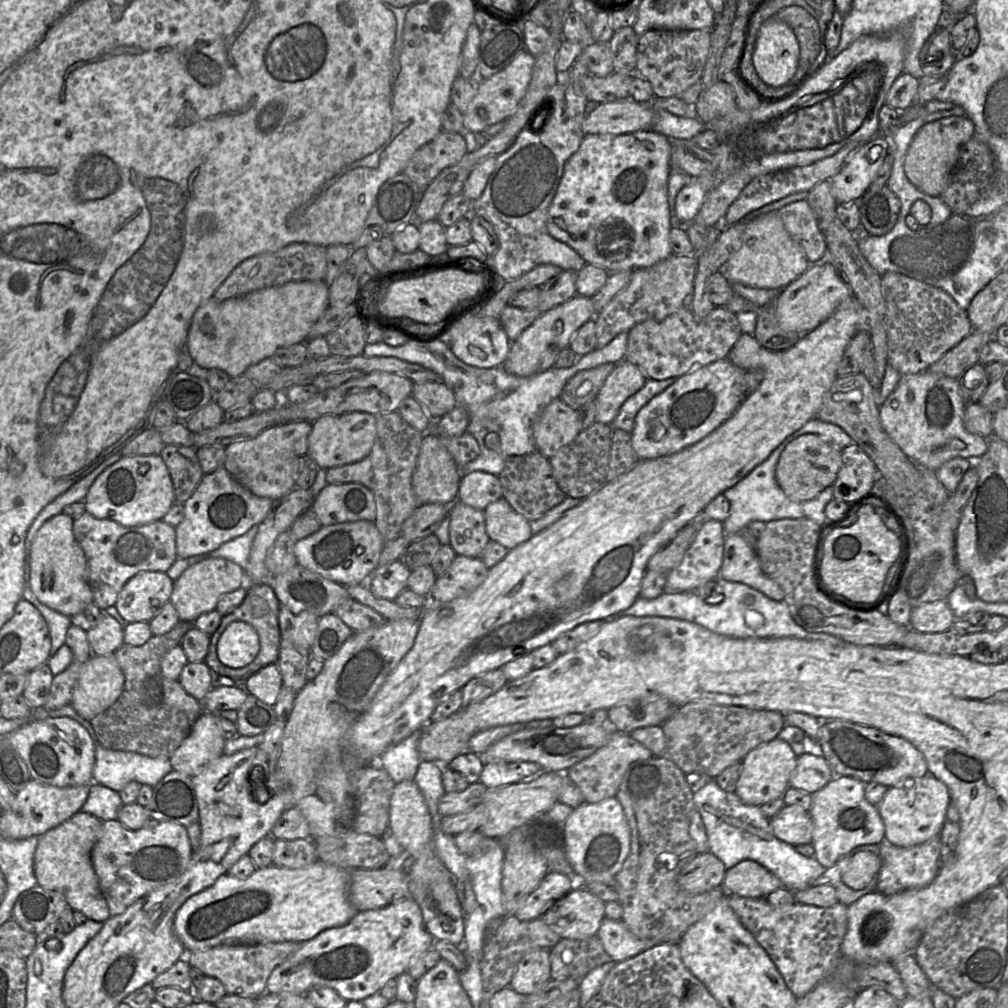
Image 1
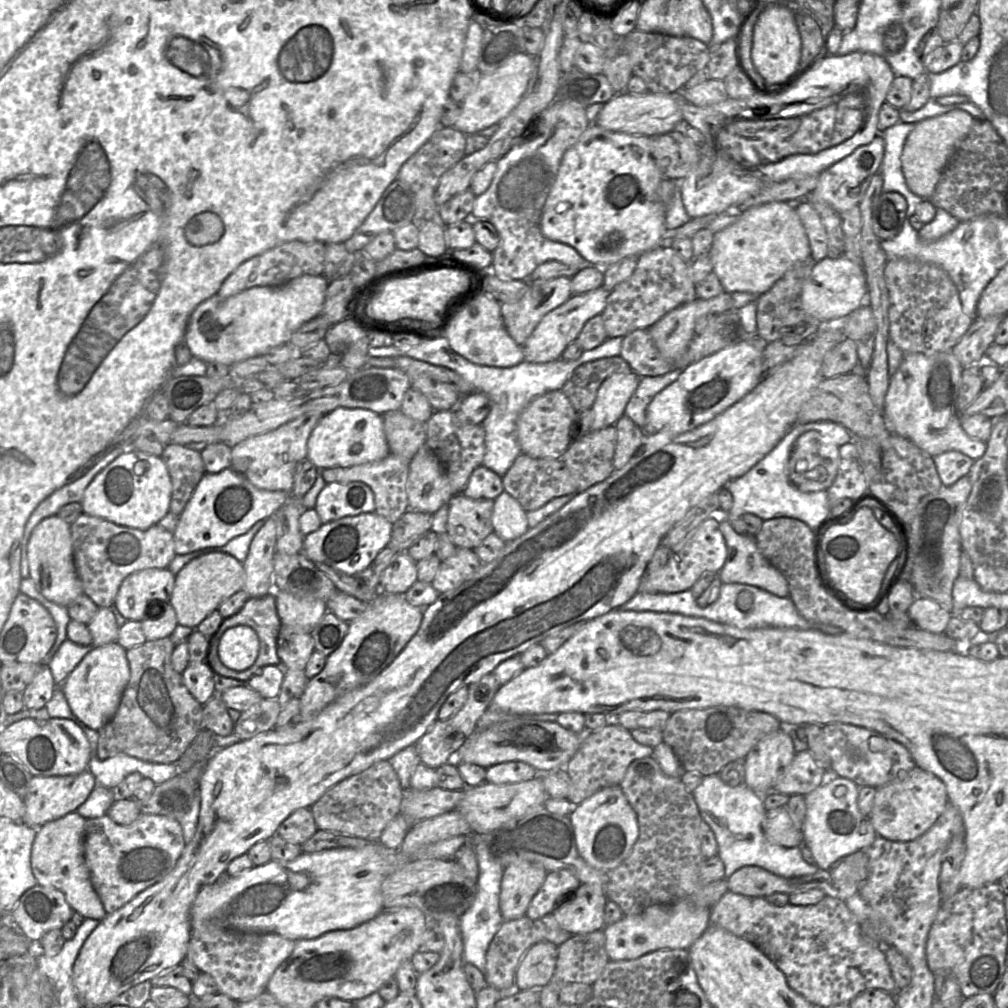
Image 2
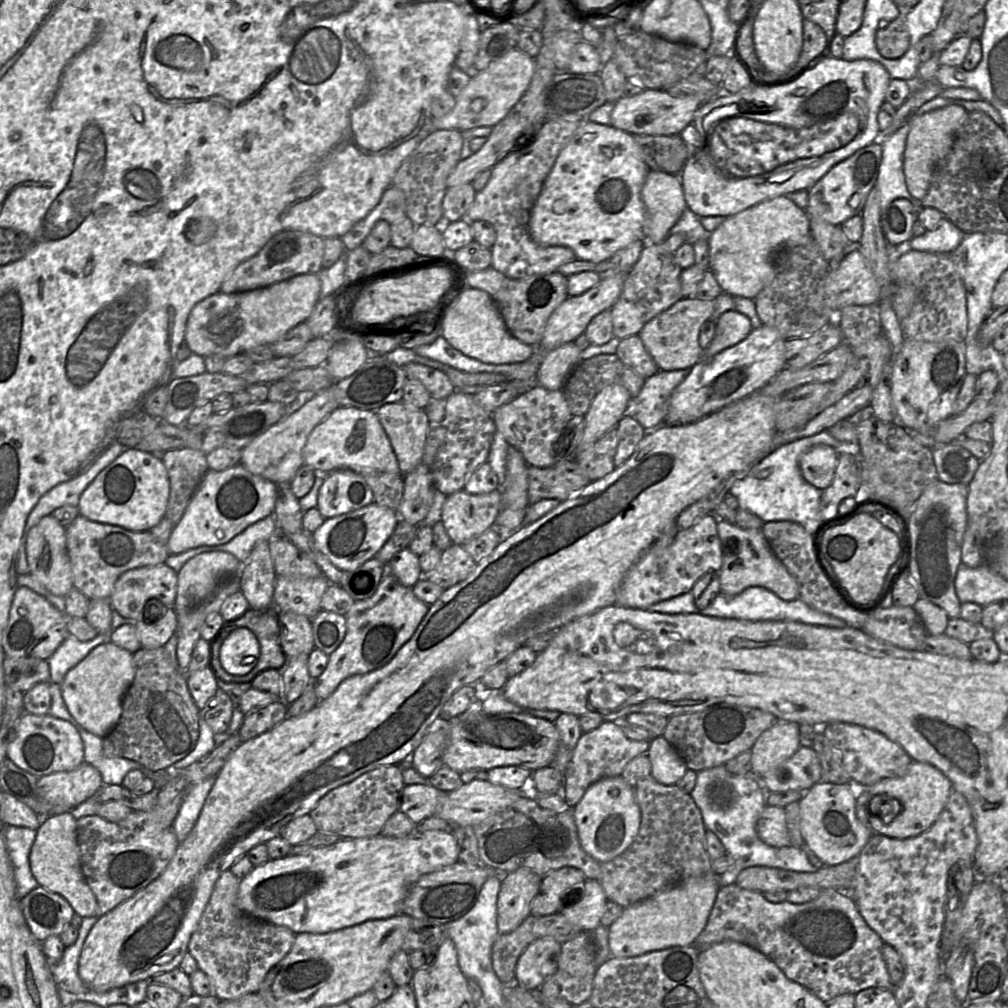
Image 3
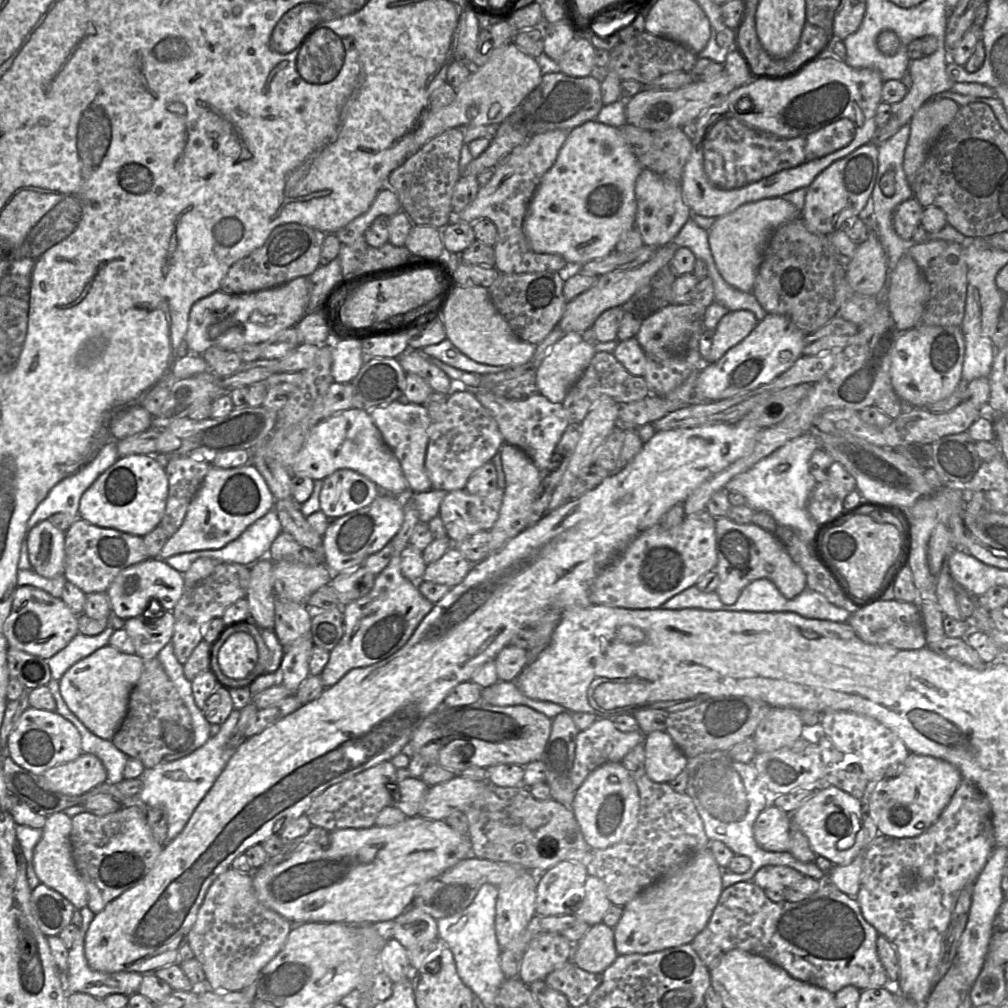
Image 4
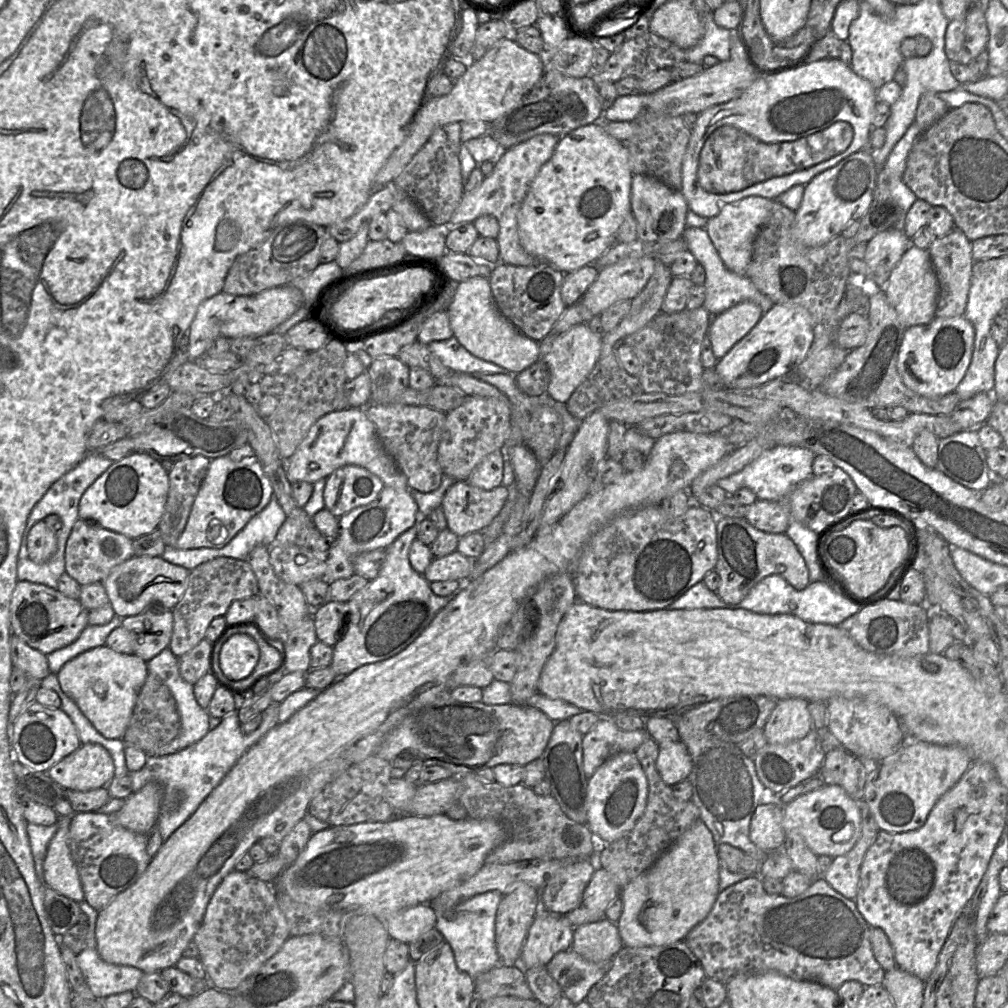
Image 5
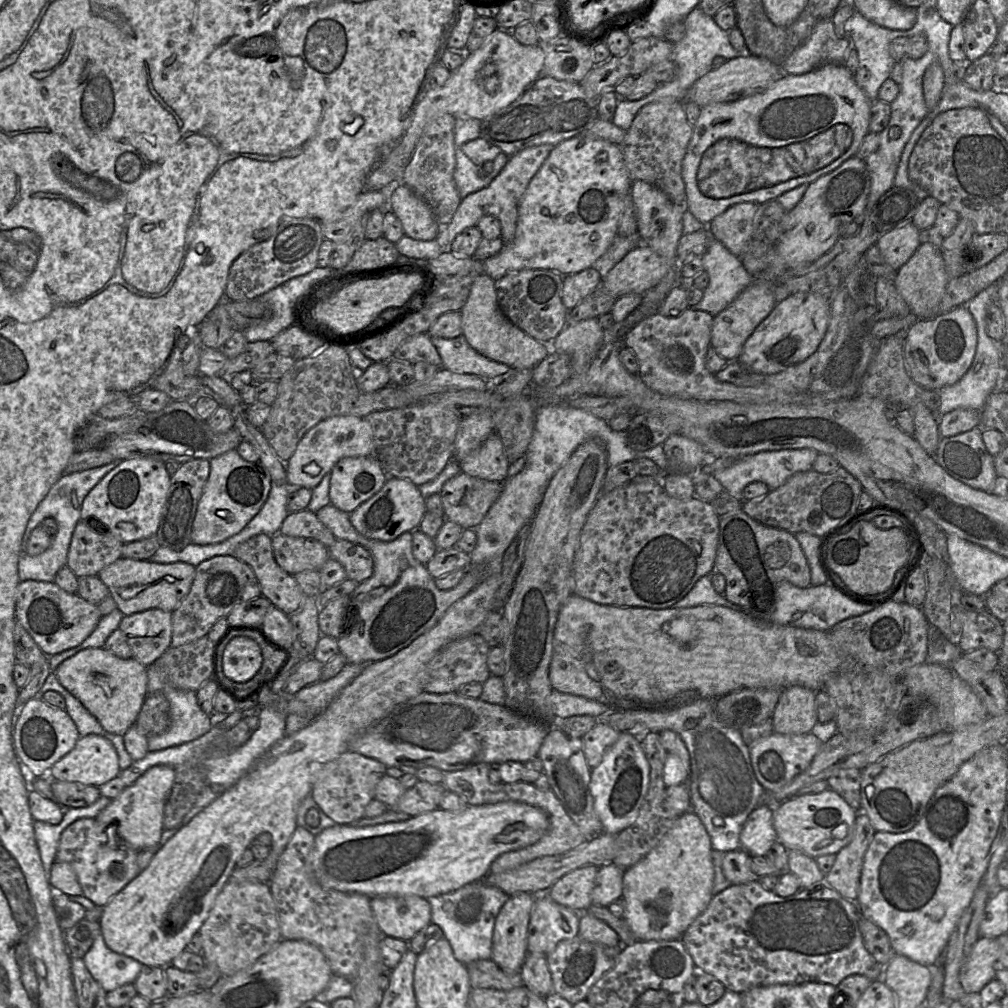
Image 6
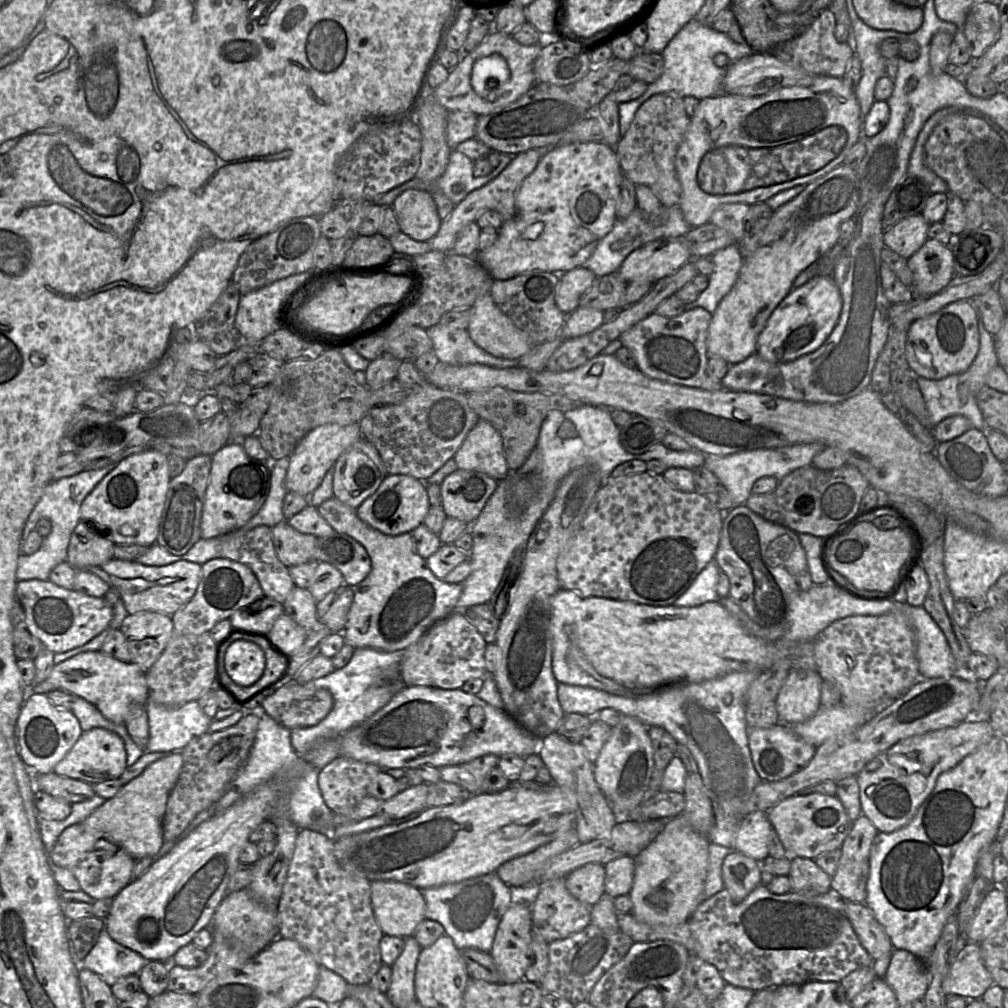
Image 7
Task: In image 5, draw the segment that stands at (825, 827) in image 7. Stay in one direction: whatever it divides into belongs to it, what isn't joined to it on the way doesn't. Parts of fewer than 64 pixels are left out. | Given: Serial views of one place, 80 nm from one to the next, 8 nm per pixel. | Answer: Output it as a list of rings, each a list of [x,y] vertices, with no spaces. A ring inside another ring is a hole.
[[[825,784],[783,805],[783,827],[786,832],[797,831],[816,856],[834,858],[850,851],[859,839],[860,802],[853,799],[841,786]]]

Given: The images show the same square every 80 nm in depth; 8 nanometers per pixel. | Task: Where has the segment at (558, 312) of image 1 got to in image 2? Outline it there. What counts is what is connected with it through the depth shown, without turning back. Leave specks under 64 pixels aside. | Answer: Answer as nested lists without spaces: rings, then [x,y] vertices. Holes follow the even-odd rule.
[[[602,286],[584,294],[573,294],[565,303],[547,313],[522,345],[525,361],[548,363],[558,360],[567,346],[576,340],[585,323],[603,312],[609,294]]]

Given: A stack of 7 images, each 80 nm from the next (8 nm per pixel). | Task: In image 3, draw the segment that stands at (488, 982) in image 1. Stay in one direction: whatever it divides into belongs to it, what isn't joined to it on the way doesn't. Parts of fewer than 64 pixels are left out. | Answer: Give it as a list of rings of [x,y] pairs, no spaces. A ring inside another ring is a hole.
[[[560,913],[544,916],[529,915],[512,932],[499,934],[492,946],[492,967],[504,984],[515,981],[518,959],[525,948],[539,938],[552,938],[561,944],[582,931]]]

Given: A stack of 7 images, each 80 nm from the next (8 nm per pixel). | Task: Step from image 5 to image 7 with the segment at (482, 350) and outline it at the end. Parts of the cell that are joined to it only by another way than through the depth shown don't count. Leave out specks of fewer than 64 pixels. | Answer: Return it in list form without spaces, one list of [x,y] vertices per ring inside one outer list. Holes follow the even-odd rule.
[[[490,293],[479,297],[470,307],[467,331],[473,342],[489,354],[505,359],[519,359],[533,344],[493,301]]]

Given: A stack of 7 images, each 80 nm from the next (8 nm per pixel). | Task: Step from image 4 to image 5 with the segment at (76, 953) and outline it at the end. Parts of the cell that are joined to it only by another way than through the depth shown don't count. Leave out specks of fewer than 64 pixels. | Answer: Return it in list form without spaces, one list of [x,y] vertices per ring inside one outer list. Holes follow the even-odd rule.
[[[86,900],[78,904],[89,919],[86,947],[77,954],[77,962],[93,995],[98,999],[104,999],[113,994],[135,991],[145,973],[136,967],[111,964],[101,958],[97,951],[95,936],[99,911]]]

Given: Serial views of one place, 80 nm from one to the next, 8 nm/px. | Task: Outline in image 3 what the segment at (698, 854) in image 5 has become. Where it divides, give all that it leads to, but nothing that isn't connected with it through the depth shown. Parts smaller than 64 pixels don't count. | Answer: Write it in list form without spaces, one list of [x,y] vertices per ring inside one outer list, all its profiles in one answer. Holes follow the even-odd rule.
[[[689,877],[623,908],[621,916],[608,928],[611,957],[630,958],[673,946],[694,946],[707,923],[719,888],[715,880]]]

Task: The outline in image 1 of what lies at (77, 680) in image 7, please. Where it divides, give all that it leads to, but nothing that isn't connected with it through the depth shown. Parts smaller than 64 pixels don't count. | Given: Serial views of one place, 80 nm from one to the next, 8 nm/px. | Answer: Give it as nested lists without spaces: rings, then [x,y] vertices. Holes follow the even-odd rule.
[[[92,655],[82,665],[71,705],[90,722],[118,700],[124,684],[125,676],[114,655]]]

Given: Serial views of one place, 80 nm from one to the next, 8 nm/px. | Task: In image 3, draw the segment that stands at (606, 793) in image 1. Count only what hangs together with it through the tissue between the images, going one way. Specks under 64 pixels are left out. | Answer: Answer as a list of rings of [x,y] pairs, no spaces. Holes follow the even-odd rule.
[[[603,721],[597,728],[582,733],[573,750],[571,760],[563,775],[563,797],[569,808],[573,808],[587,789],[595,782],[621,775],[623,769],[633,758],[646,754],[650,741],[631,740],[626,737],[619,721]]]

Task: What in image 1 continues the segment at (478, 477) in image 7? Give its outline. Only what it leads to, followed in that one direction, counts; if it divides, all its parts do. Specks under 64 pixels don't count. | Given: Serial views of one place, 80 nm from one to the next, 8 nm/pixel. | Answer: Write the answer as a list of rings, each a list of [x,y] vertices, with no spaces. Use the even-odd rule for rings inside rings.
[[[456,501],[450,506],[449,517],[450,545],[456,555],[481,559],[490,541],[484,511]]]

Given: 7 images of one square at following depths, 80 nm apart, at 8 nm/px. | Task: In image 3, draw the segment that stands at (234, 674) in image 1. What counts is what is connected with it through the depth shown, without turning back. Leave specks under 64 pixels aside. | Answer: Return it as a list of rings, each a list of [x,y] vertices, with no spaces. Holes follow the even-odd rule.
[[[274,607],[266,610],[252,608],[239,622],[240,627],[250,629],[257,637],[260,645],[260,656],[256,666],[243,677],[232,677],[219,667],[218,655],[215,659],[218,678],[226,676],[228,680],[244,681],[251,683],[256,675],[267,669],[282,670],[287,663],[280,644],[279,611]]]

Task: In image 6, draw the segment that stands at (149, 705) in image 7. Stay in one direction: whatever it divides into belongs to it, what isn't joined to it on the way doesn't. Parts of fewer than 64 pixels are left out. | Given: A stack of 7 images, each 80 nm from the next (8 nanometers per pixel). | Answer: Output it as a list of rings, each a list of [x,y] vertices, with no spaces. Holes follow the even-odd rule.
[[[155,662],[147,667],[147,677],[148,693],[162,692],[164,694],[170,704],[171,717],[170,726],[165,733],[147,738],[150,752],[164,750],[196,740],[212,728],[210,715],[201,709],[197,702],[195,691],[178,689],[169,684],[156,668]]]

